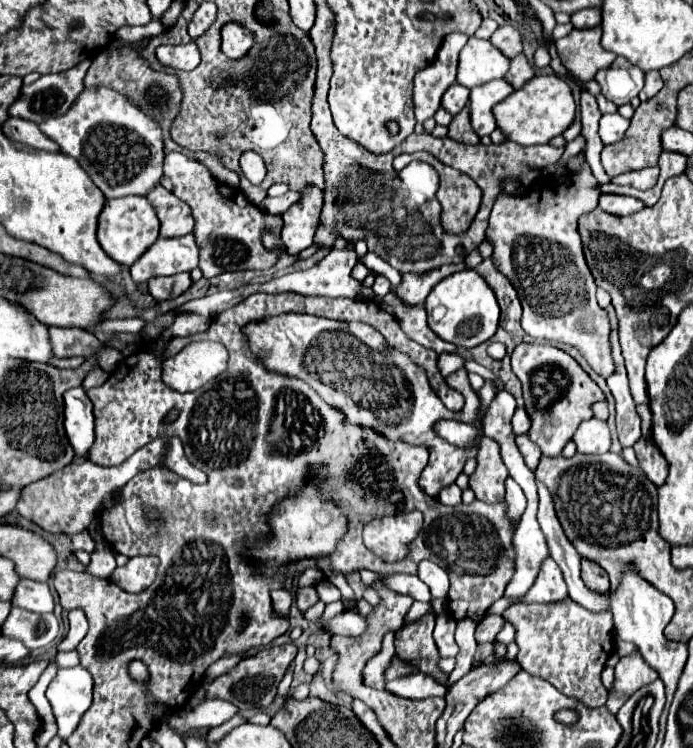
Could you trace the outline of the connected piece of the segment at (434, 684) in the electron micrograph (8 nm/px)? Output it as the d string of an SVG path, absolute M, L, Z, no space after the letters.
M414 672L414 674L402 676L402 678L394 678L386 684L386 690L390 690L396 696L412 698L412 700L446 694L446 686L440 684L438 680L434 680L432 676L426 676L424 672Z

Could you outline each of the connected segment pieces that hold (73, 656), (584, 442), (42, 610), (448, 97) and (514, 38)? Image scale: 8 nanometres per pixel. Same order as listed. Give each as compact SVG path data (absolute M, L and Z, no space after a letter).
M72 650L72 652L58 652L56 654L56 664L62 668L62 666L76 666L78 664L78 654Z
M590 418L578 426L572 440L578 454L604 454L610 448L610 430L606 422Z
M20 580L18 588L14 590L14 600L10 600L12 606L36 612L36 614L46 614L54 610L54 598L50 594L48 584L34 582L34 580Z
M452 84L442 96L442 108L446 108L446 112L450 112L452 116L458 114L468 104L468 94L470 90L462 84Z
M500 26L494 36L490 38L490 42L506 56L506 58L514 58L522 52L522 38L518 34L516 28L512 26Z

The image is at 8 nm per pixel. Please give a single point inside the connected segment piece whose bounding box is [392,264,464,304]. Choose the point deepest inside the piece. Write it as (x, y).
(414, 289)

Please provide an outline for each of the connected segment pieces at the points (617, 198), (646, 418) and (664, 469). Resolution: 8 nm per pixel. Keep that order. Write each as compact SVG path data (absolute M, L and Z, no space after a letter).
M602 194L600 196L600 208L610 212L610 214L630 214L634 210L644 208L644 204L636 198L630 196L620 196L620 194Z
M641 404L636 406L636 412L642 420L642 436L650 438L650 408L648 404Z
M640 438L634 444L634 450L636 450L636 458L638 458L640 468L646 474L646 478L652 484L662 486L666 482L666 476L668 476L668 464L666 464L664 456L660 454L660 450L654 446L654 442Z

